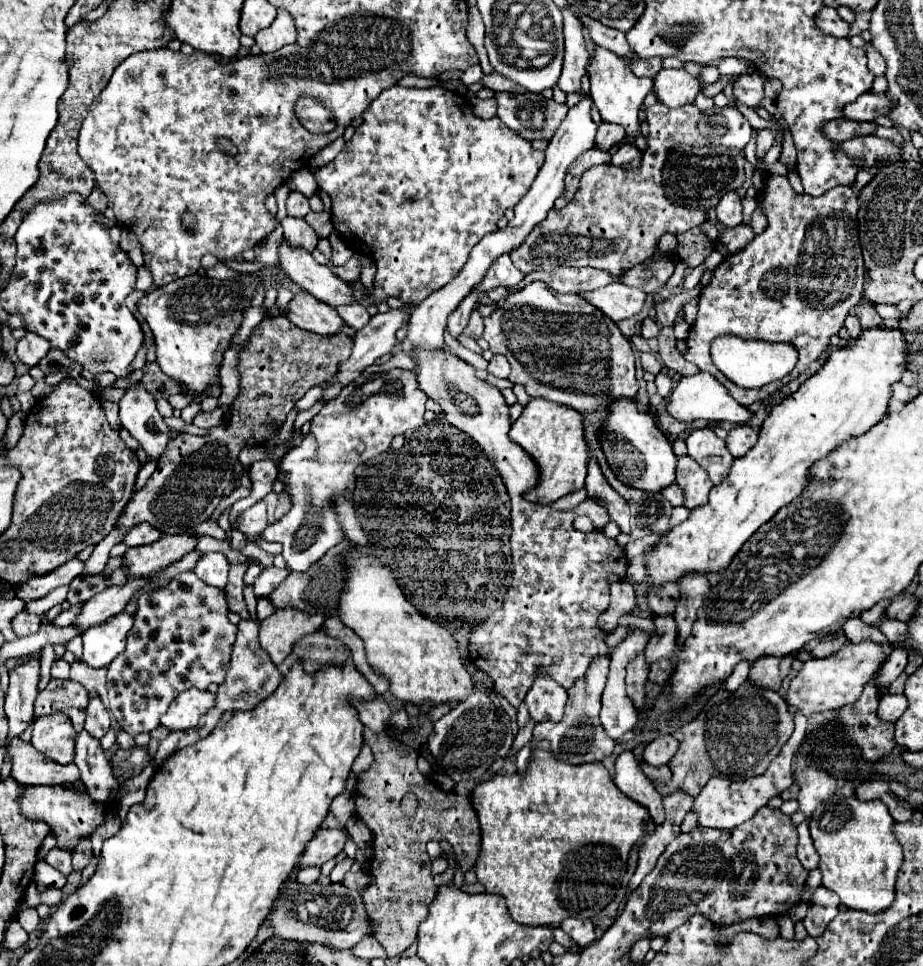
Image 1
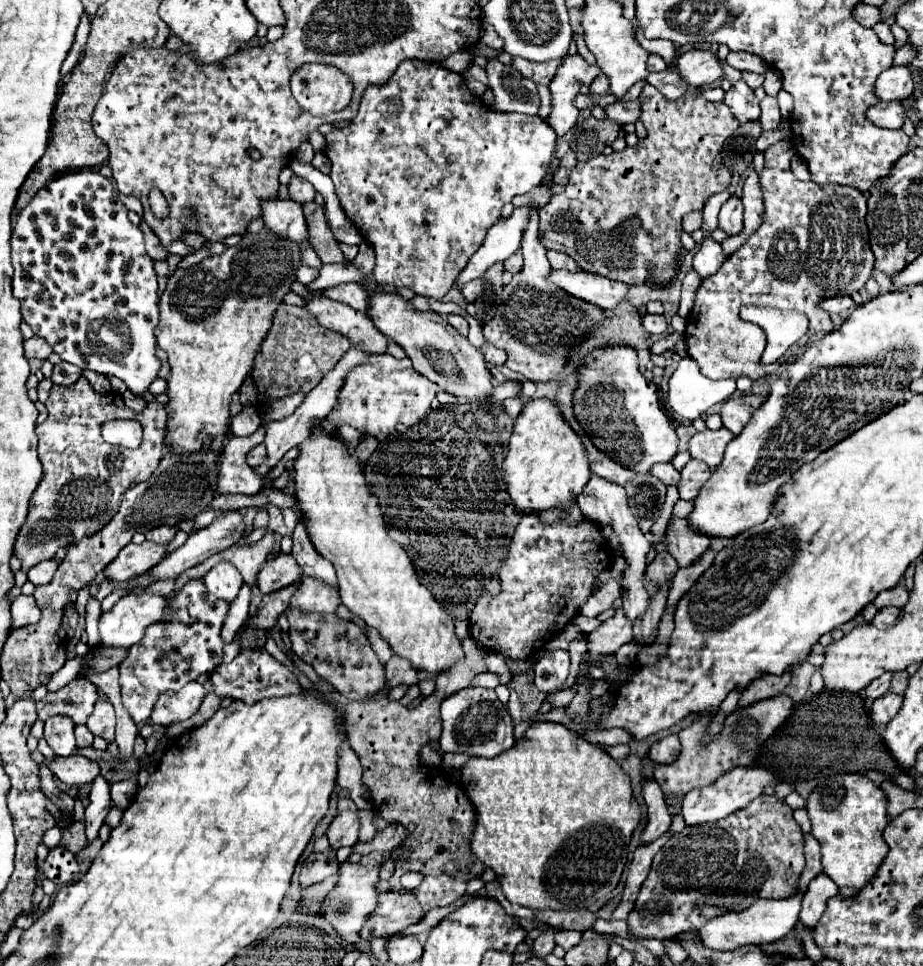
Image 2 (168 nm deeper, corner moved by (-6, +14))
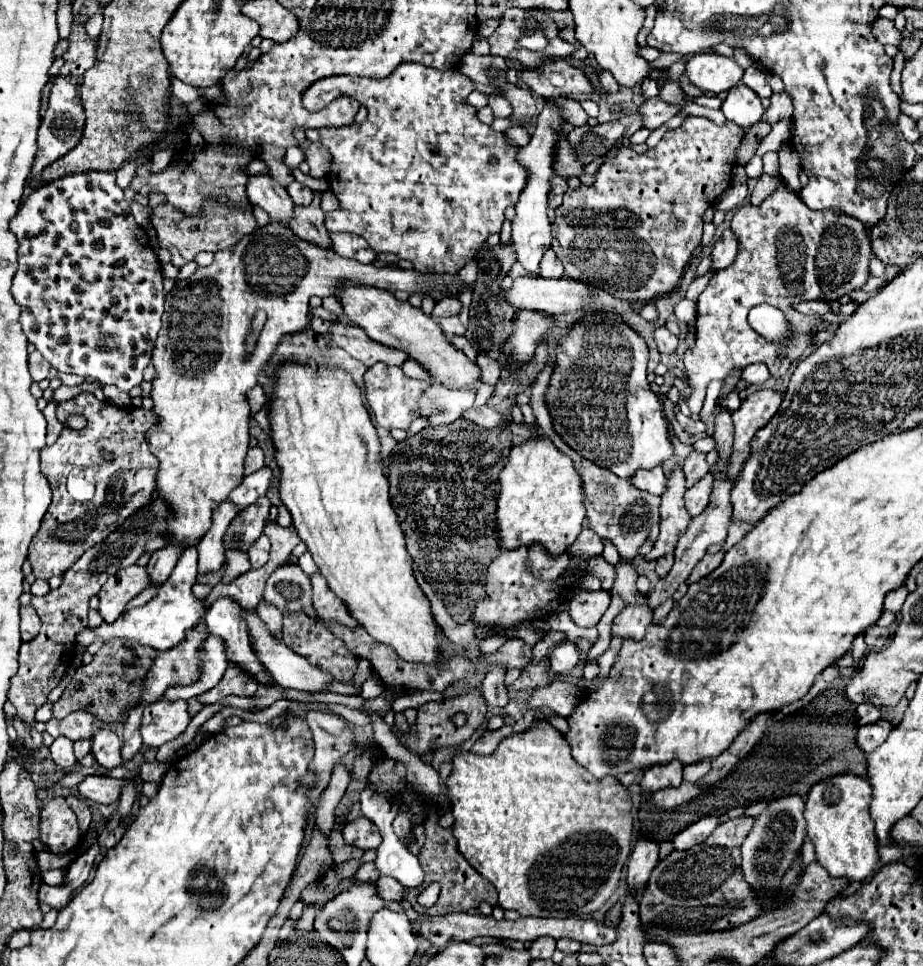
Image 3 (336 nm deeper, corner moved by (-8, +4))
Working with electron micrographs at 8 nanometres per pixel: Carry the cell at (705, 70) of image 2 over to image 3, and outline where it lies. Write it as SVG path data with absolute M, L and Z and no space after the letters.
M699 53L693 55L687 63L687 75L695 87L703 93L717 95L721 91L729 91L743 77L743 67L737 65L733 57L717 55L717 53Z

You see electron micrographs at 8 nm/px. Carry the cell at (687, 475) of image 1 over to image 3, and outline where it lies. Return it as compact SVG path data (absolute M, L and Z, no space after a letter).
M707 473L699 483L695 483L691 489L685 493L685 509L691 517L697 517L709 503L709 493L713 485L713 475Z

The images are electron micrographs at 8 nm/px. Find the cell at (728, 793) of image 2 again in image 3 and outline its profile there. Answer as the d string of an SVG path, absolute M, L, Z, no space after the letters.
M703 817L703 819L699 819L697 823L689 825L687 829L683 829L681 833L677 833L673 837L673 841L671 841L673 849L675 851L687 851L687 849L703 843L717 825L719 825L719 817Z

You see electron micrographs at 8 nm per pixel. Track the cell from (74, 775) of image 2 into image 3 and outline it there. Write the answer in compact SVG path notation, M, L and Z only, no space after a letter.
M89 775L79 783L79 795L85 799L91 799L101 805L111 805L117 803L123 789L125 789L123 779L113 779L113 777L99 777L99 775Z

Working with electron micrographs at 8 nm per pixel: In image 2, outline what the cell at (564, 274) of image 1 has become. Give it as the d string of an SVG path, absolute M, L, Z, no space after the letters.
M547 251L547 259L551 263L553 269L567 269L567 271L581 271L581 267L577 267L577 263L573 259L569 259L569 255L559 253L559 251Z

